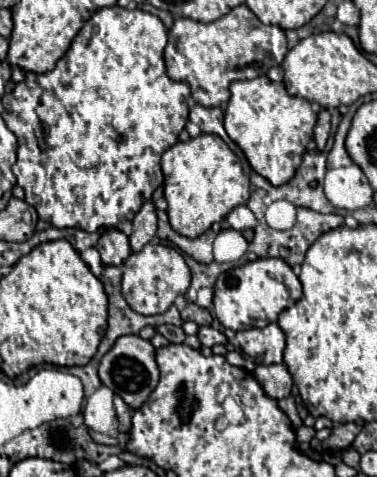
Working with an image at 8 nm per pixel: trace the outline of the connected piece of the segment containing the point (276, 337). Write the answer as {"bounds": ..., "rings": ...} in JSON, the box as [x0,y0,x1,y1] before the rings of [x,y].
{"bounds":[231,324,285,364],"rings":[[[277,324],[241,330],[231,340],[233,348],[255,364],[283,364],[285,334]]]}

